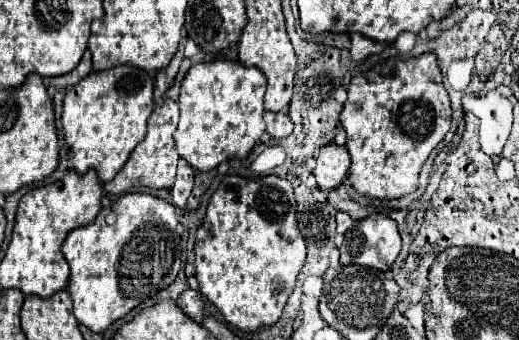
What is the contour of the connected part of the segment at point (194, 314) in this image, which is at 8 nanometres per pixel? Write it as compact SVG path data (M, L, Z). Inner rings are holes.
M191 288L185 290L177 304L189 318L193 318L197 324L203 324L203 314L205 314L203 312L203 300L201 300L197 290L191 290Z

